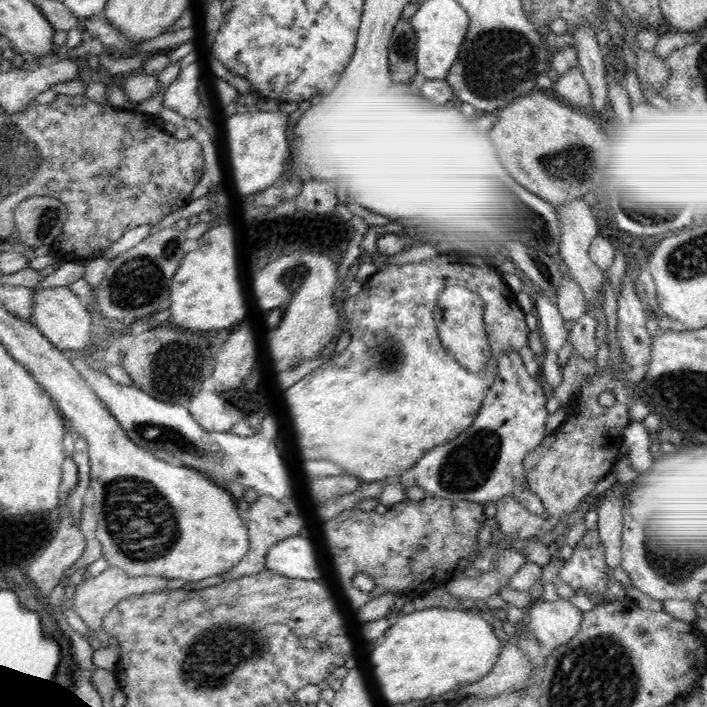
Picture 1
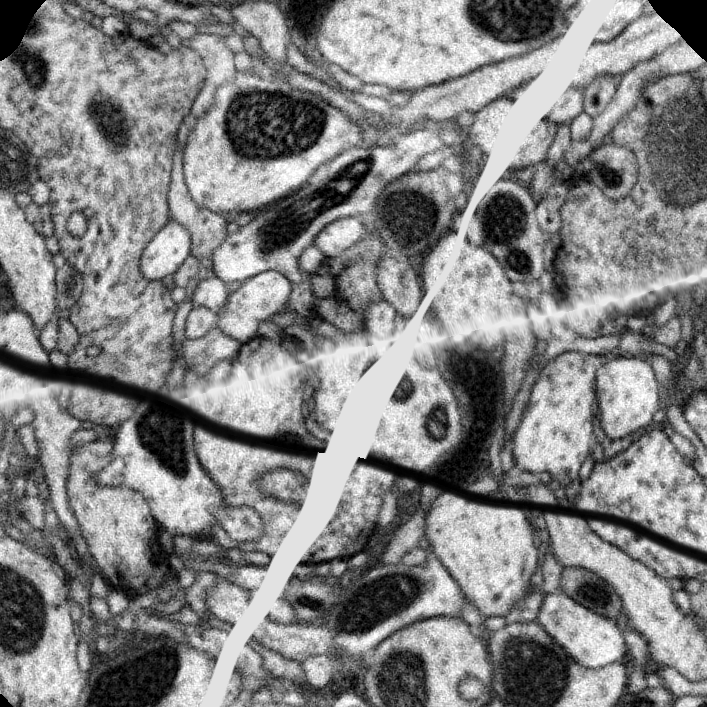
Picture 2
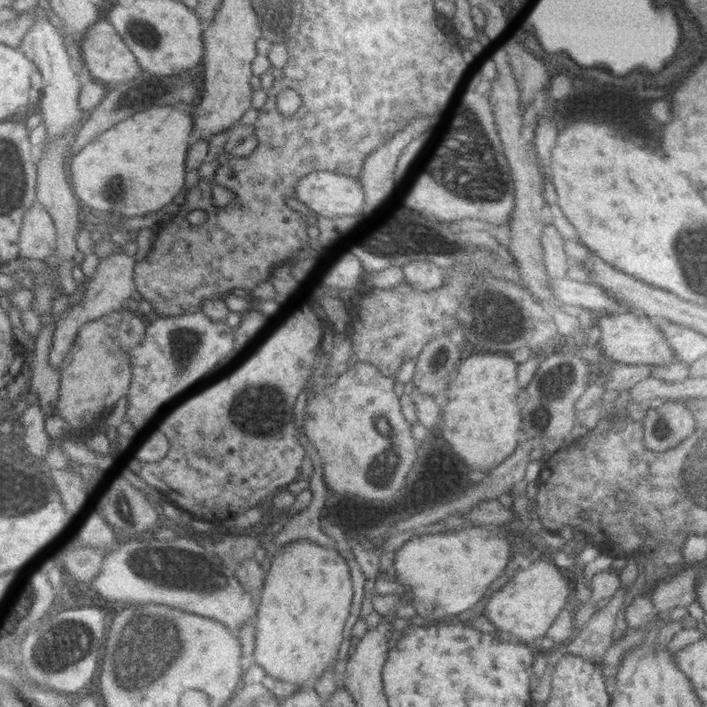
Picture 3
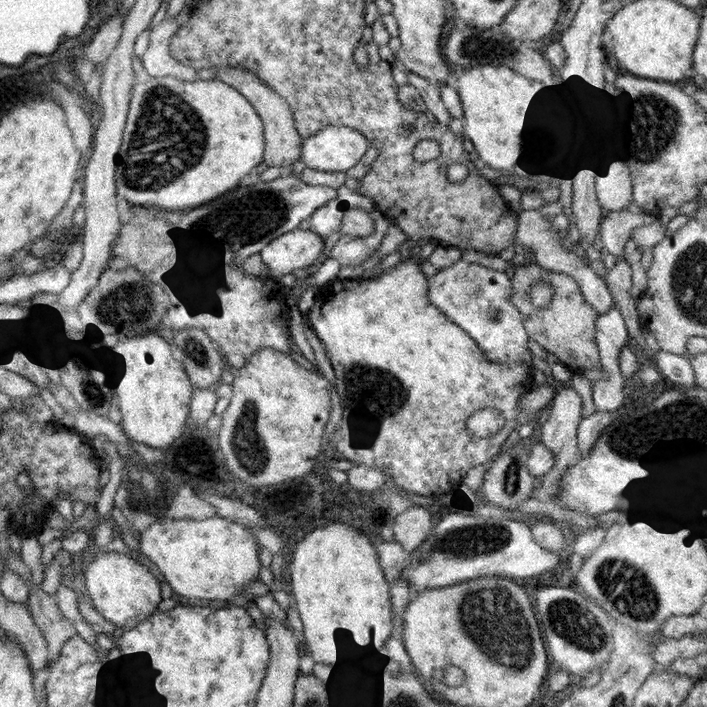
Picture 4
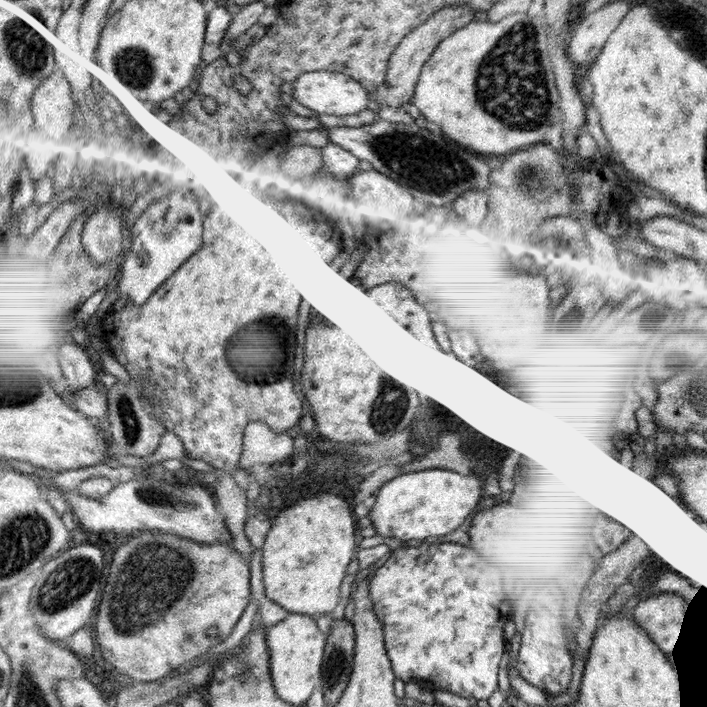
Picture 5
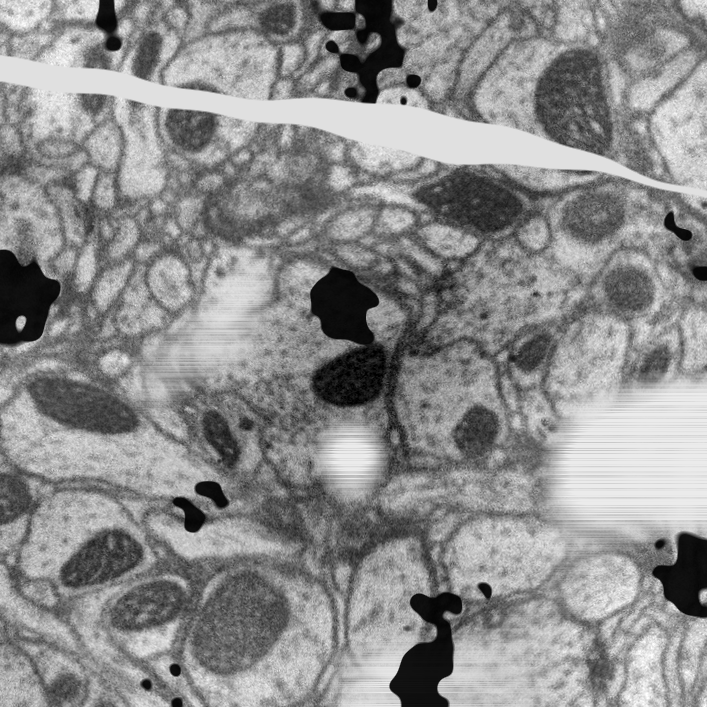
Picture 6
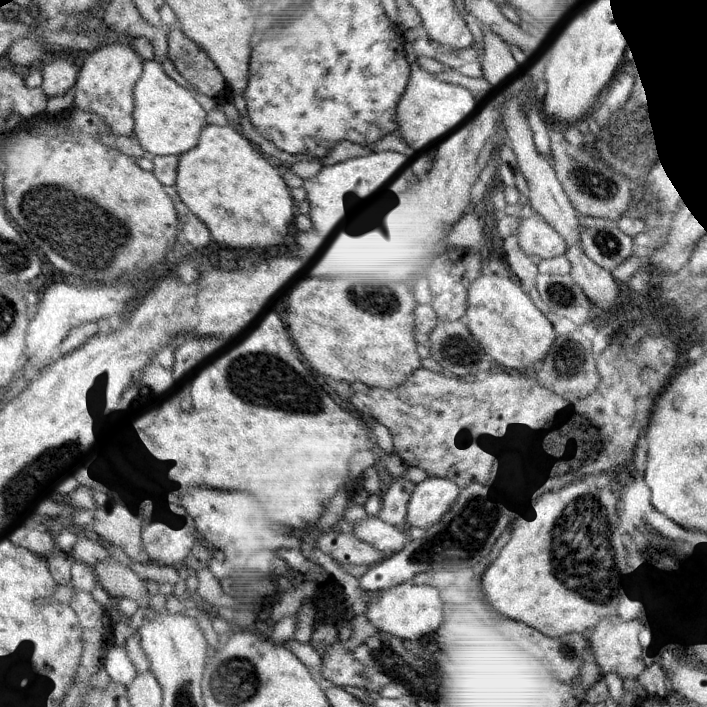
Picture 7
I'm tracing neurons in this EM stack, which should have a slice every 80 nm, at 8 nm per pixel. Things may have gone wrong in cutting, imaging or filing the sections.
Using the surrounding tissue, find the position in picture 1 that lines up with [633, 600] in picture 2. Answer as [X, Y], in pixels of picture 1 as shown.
[394, 4]

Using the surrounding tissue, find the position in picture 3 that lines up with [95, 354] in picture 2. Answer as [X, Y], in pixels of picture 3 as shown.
[217, 215]

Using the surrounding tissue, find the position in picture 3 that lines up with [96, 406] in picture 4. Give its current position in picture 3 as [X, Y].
[544, 421]

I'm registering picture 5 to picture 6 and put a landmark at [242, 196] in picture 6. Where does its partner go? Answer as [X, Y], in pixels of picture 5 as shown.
[196, 133]

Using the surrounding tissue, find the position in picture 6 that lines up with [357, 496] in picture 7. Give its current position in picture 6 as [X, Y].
[377, 267]

